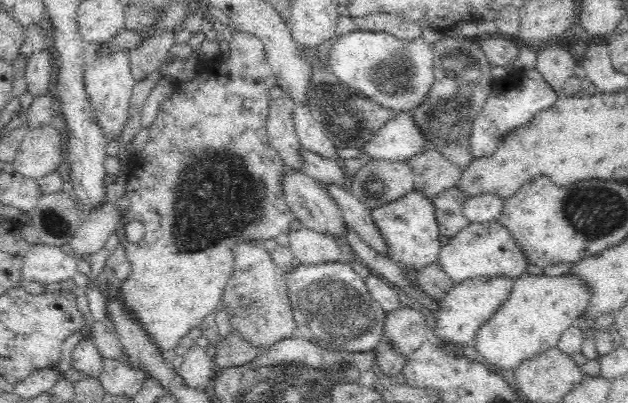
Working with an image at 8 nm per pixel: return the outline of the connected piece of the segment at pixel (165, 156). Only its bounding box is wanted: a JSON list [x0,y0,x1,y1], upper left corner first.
[115,31,295,353]

